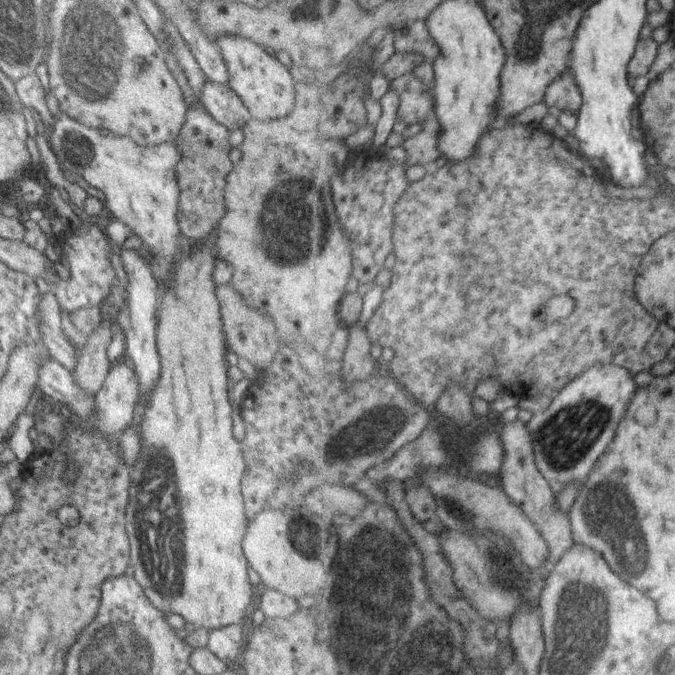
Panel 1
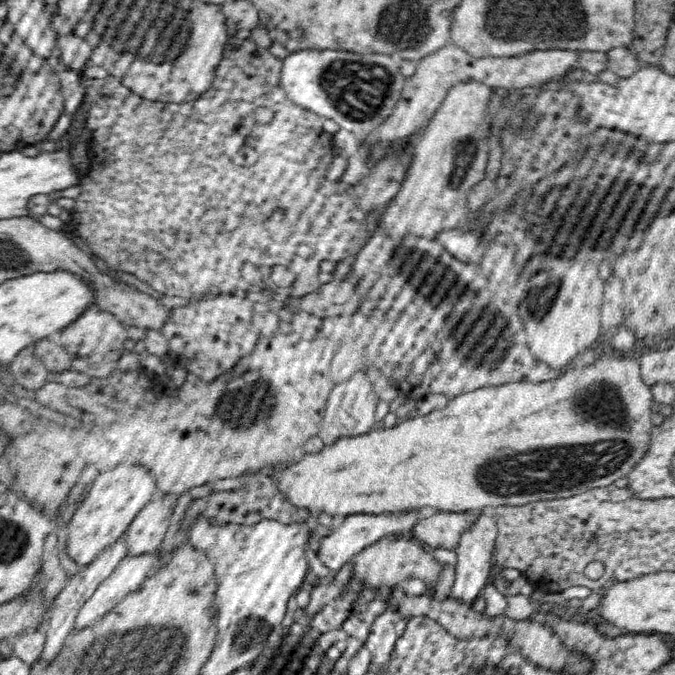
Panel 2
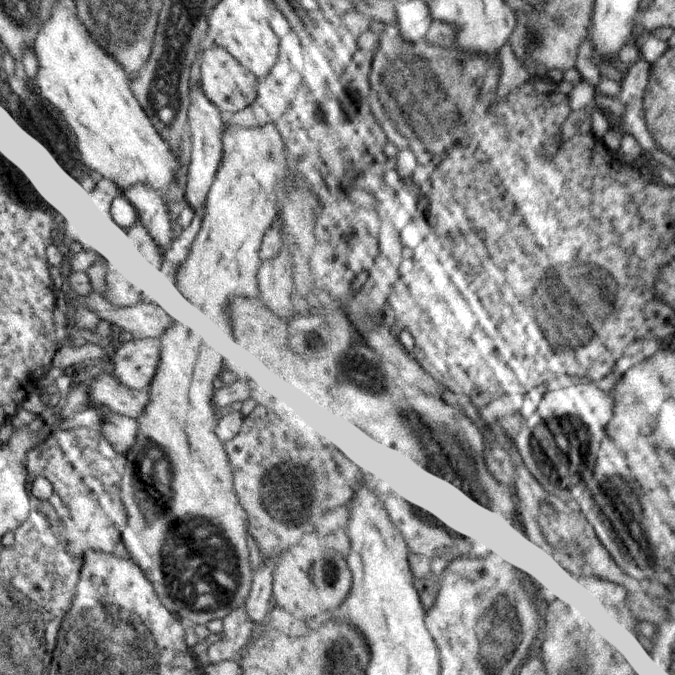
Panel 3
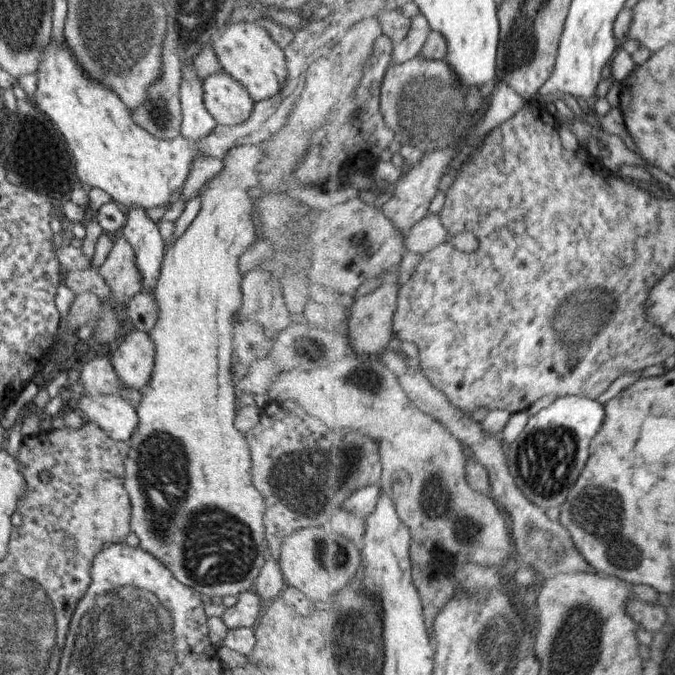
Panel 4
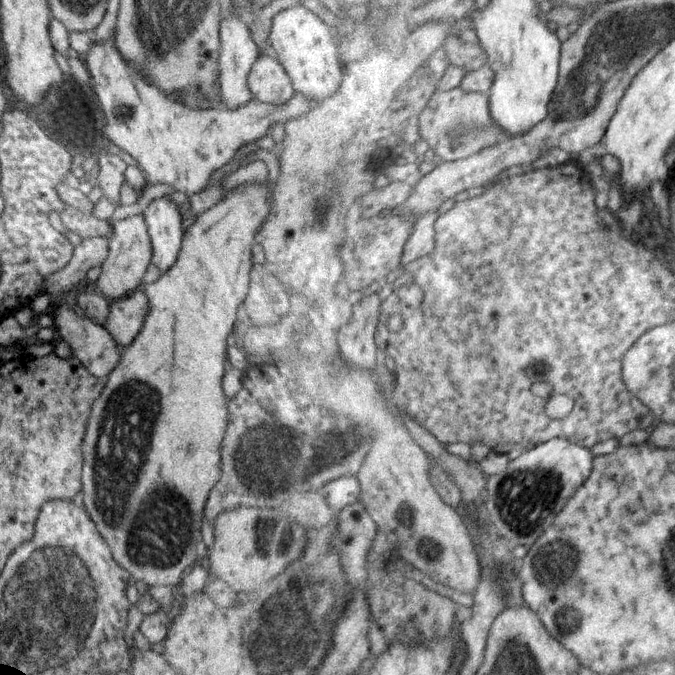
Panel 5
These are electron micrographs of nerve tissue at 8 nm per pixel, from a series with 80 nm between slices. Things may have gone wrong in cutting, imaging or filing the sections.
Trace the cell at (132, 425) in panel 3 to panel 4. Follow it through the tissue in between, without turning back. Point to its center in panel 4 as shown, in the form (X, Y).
(116, 416)

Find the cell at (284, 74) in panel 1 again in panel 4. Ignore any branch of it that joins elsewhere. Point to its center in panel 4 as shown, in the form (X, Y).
(245, 52)

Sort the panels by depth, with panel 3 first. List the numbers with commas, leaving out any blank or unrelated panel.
3, 4, 5, 2, 1

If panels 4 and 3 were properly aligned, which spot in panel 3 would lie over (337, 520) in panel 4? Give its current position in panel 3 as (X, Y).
(325, 530)

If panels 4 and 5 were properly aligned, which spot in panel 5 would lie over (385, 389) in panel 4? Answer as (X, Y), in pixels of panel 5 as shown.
(366, 395)

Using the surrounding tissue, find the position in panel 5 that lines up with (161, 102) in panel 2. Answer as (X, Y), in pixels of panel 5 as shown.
(638, 334)

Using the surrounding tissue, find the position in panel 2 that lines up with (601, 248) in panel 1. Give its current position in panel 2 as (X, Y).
(165, 136)

